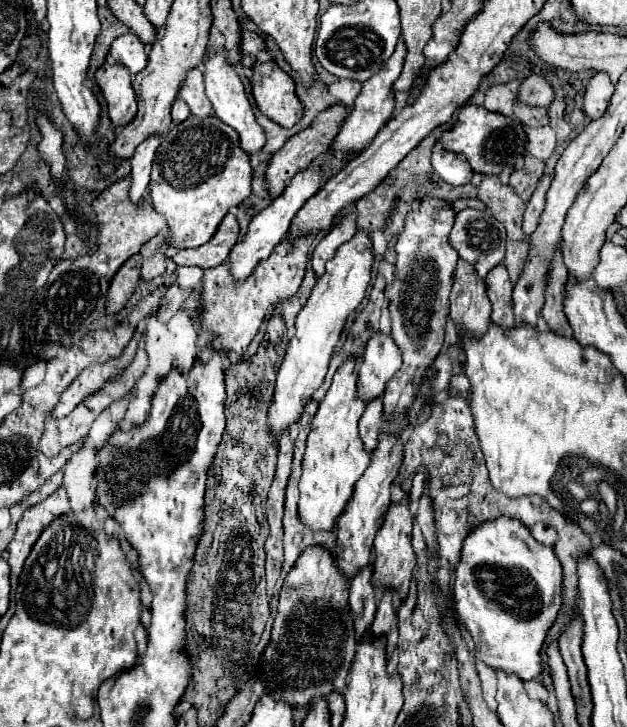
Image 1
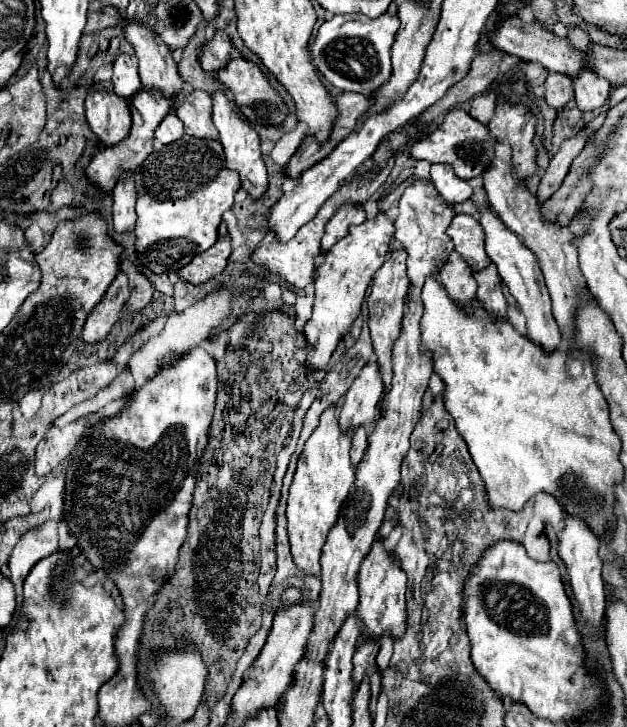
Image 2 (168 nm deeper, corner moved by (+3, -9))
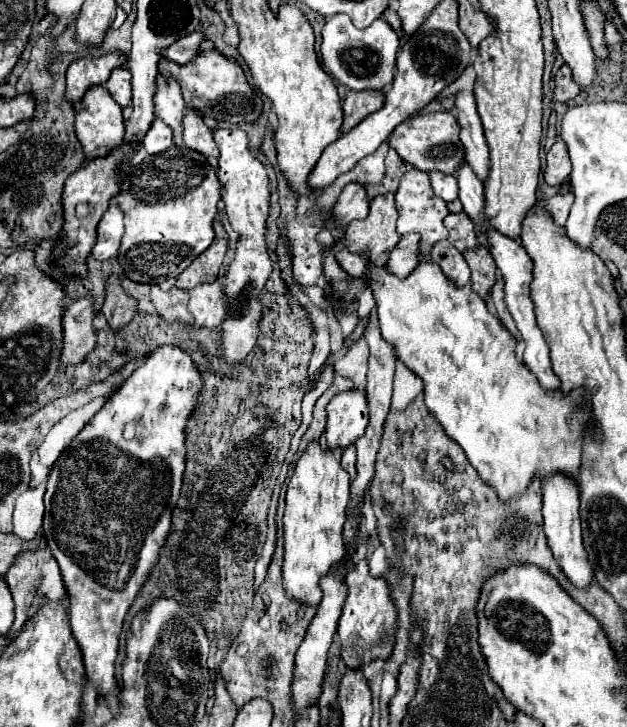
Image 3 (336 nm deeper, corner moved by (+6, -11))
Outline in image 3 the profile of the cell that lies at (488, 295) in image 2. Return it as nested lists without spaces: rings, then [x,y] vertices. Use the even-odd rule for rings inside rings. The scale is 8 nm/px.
[[[478,247],[476,251],[466,251],[464,257],[466,257],[470,271],[472,271],[474,293],[478,293],[480,297],[486,299],[496,283],[496,263],[494,263],[492,255],[488,253],[488,249]]]

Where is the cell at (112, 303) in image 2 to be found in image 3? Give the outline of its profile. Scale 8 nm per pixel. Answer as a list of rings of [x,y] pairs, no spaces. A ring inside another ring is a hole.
[[[76,299],[66,305],[64,311],[64,349],[62,363],[80,363],[96,347],[96,329],[92,325],[96,317],[96,305],[88,299]]]

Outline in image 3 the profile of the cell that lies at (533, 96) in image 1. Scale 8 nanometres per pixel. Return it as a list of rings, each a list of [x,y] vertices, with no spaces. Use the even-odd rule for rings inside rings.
[[[562,65],[554,77],[554,101],[560,101],[560,103],[566,103],[570,99],[574,99],[576,95],[580,93],[578,85],[574,83],[572,79],[572,71],[570,67]]]

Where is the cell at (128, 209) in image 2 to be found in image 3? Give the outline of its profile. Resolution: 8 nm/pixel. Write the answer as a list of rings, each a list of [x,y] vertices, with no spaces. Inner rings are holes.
[[[112,203],[98,223],[98,241],[92,249],[92,255],[98,261],[114,257],[120,249],[122,235],[124,235],[124,215],[118,203]]]

